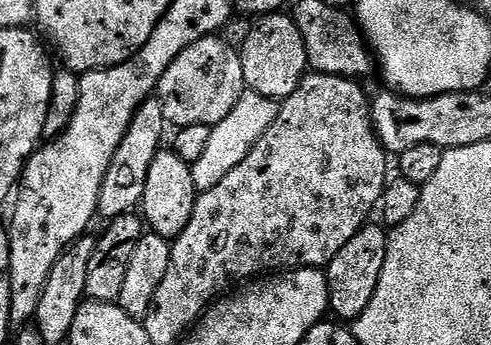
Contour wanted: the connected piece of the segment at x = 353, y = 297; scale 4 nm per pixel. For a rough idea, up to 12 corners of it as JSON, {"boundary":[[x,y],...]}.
{"boundary":[[363,225],[326,267],[328,308],[351,323],[370,307],[389,230]]}

